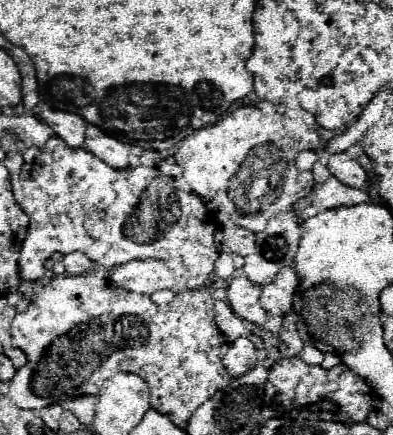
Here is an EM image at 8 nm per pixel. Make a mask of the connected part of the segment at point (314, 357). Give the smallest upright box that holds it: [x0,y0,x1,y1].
[300,346,322,364]

